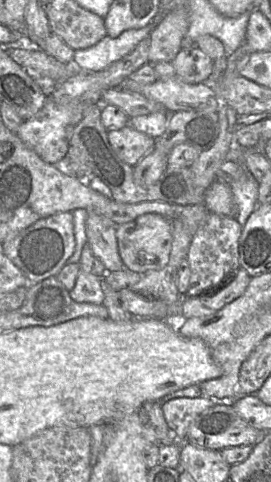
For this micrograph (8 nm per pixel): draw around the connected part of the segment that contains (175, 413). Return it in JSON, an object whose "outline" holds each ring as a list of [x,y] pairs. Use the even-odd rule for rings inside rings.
{"outline":[[[206,395],[196,398],[175,398],[165,402],[161,408],[168,426],[177,436],[179,442],[185,437],[191,422],[202,412],[216,404]]]}

